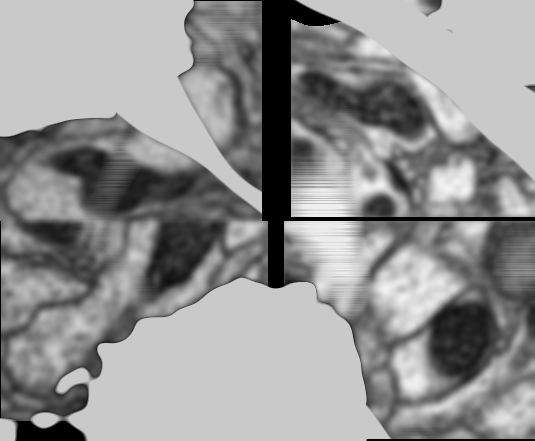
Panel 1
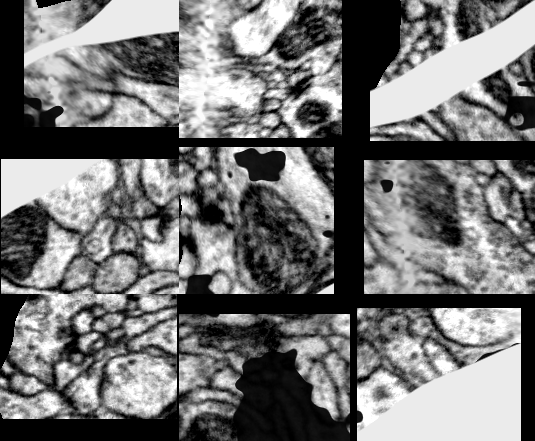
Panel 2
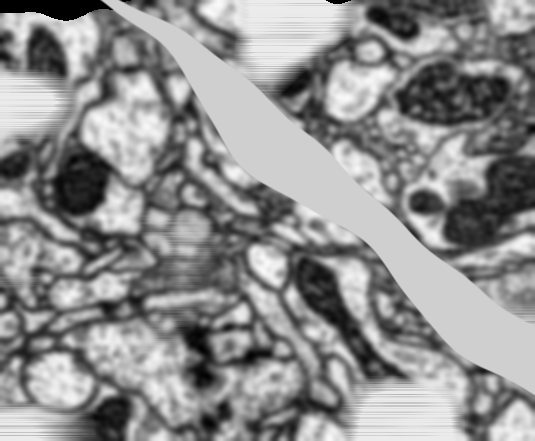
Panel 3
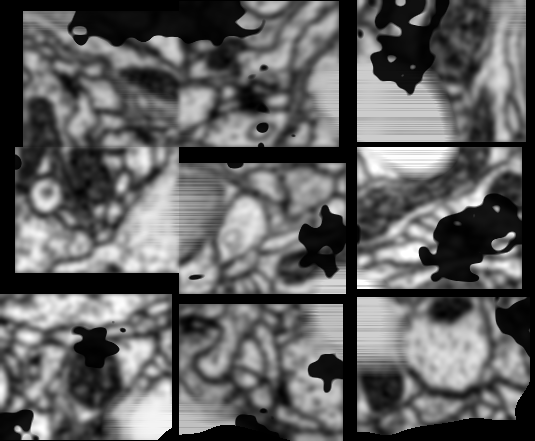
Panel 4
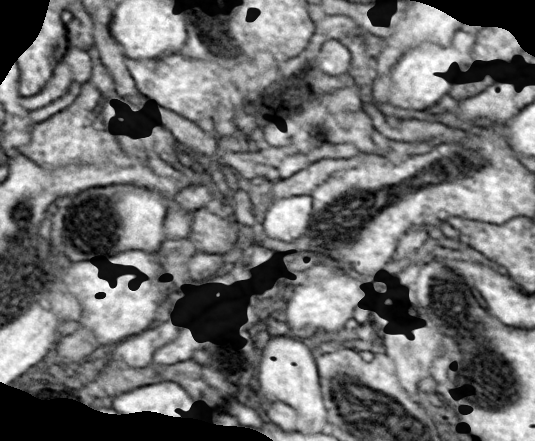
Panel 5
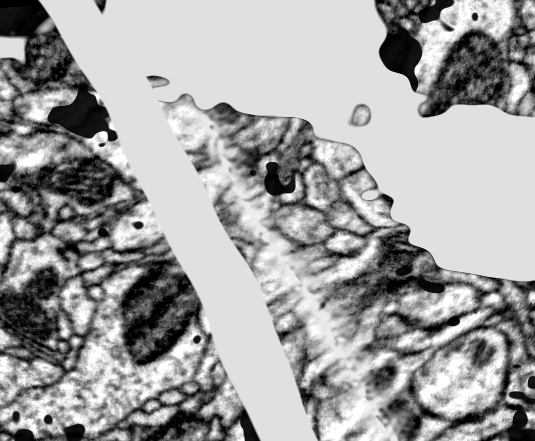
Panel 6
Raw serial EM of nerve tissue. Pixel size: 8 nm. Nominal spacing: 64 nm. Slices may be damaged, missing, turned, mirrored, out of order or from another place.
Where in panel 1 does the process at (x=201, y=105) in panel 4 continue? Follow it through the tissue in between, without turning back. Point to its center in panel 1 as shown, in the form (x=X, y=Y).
(x=447, y=189)

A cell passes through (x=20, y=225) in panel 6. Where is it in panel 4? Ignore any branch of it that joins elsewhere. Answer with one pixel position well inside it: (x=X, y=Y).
(x=108, y=121)

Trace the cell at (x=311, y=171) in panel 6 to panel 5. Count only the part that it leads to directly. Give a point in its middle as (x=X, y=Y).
(x=174, y=254)

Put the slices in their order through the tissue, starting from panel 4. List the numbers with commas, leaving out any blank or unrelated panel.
4, 6, 2, 1, 5, 3

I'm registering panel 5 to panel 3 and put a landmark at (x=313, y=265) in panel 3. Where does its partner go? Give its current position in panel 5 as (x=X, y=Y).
(x=331, y=237)

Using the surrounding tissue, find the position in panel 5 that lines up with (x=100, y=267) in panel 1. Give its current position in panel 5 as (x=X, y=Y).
(x=431, y=232)

